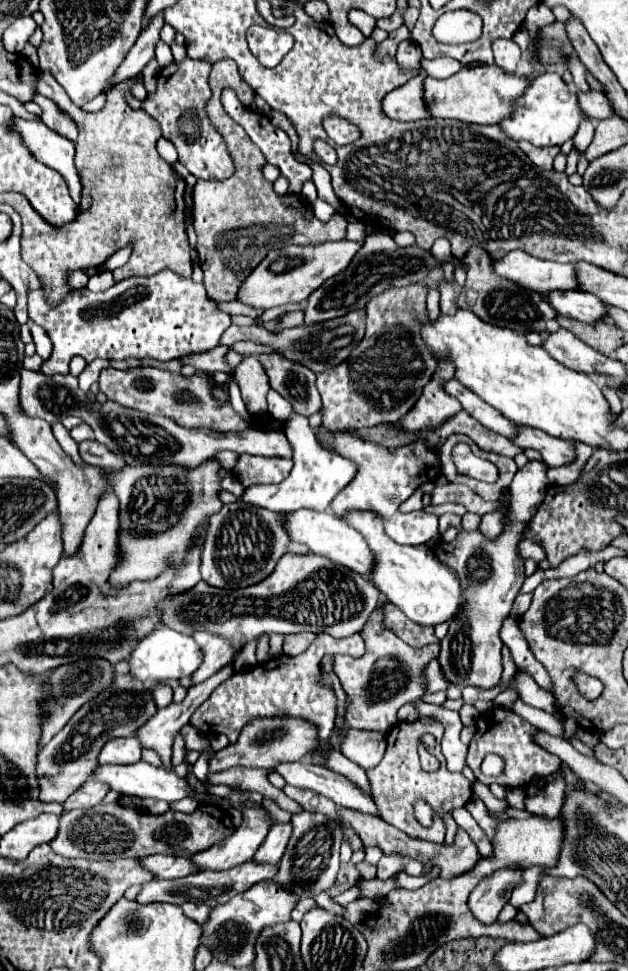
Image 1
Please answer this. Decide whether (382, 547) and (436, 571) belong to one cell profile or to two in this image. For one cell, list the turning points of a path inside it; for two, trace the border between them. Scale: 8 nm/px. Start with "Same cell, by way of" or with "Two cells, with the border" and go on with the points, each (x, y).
Same cell, by way of (432, 572)

